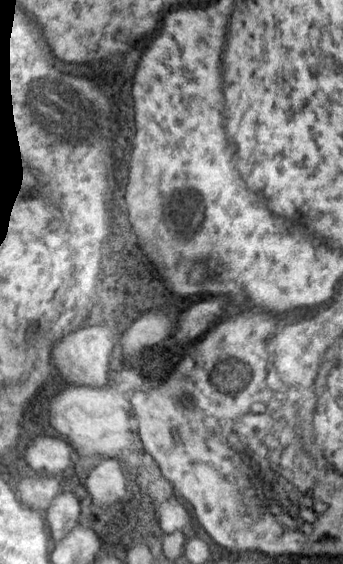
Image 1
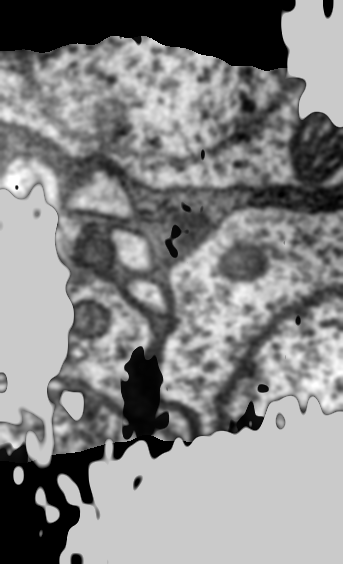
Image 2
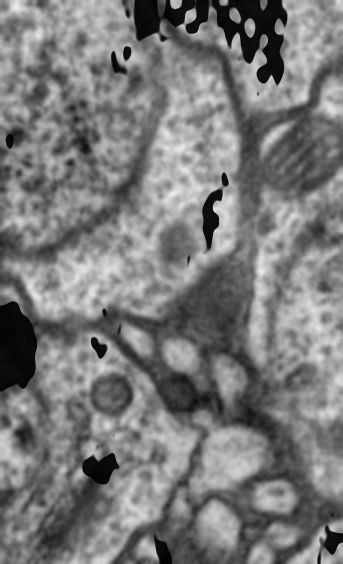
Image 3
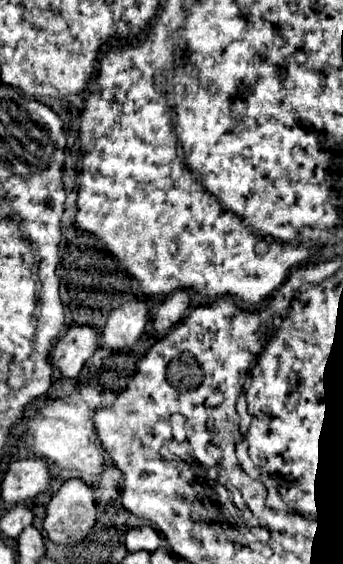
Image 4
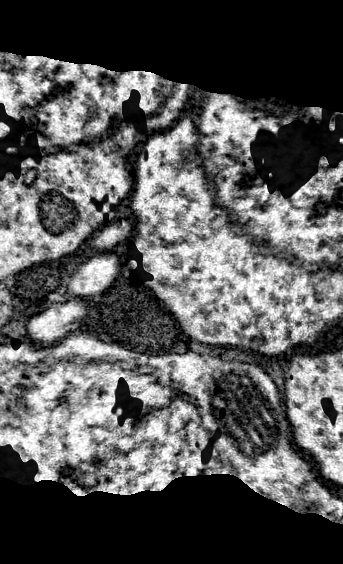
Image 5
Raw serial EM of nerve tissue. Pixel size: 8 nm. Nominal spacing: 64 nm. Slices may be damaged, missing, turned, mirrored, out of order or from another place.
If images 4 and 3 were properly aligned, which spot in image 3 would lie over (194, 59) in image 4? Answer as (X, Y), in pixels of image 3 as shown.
(125, 83)

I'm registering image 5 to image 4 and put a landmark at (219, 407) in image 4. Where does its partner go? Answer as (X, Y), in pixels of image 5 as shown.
(26, 167)

